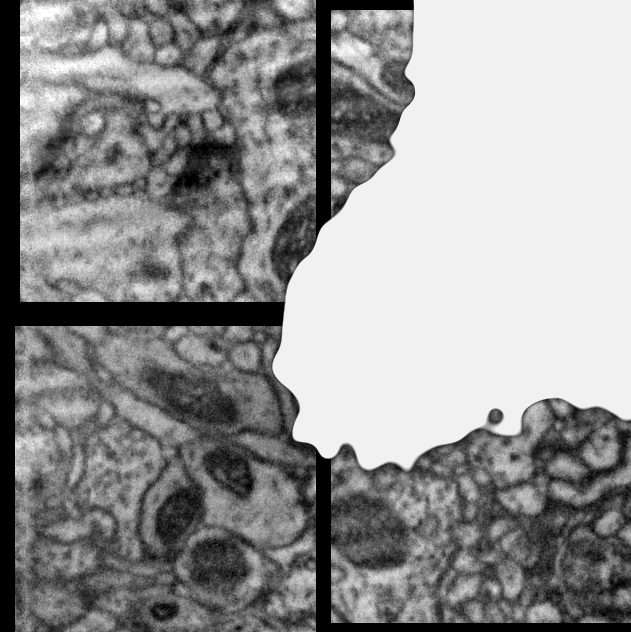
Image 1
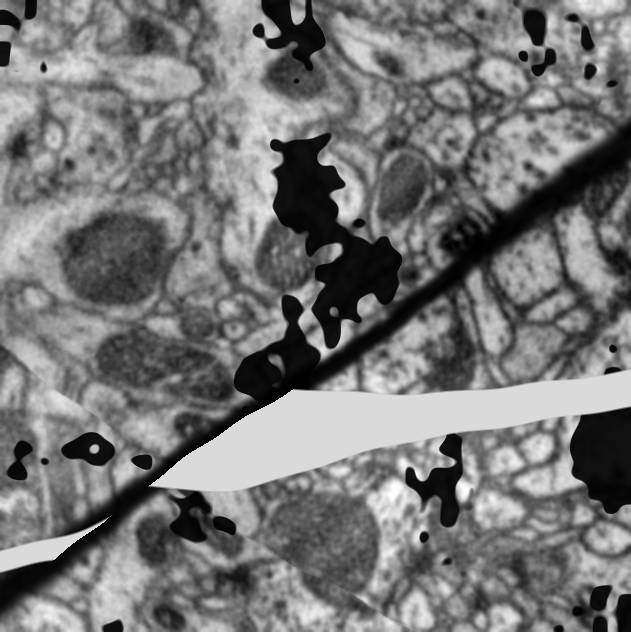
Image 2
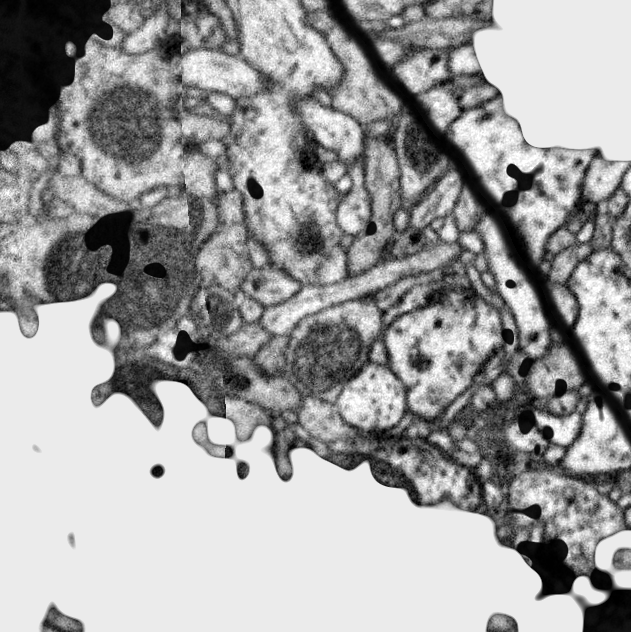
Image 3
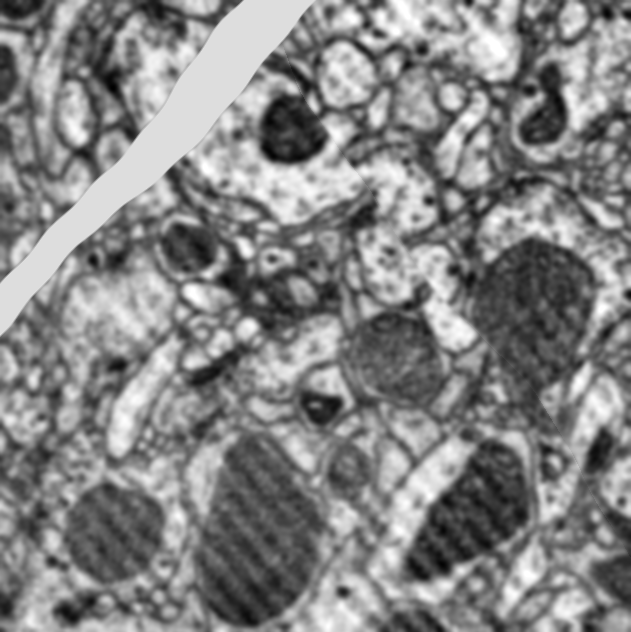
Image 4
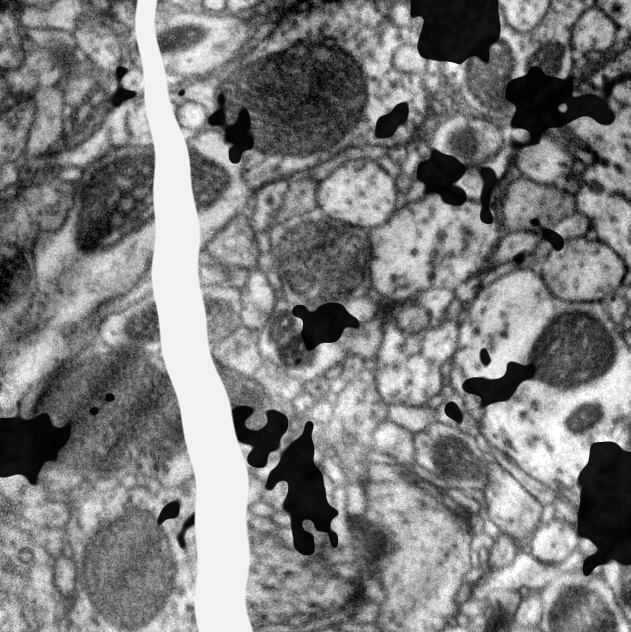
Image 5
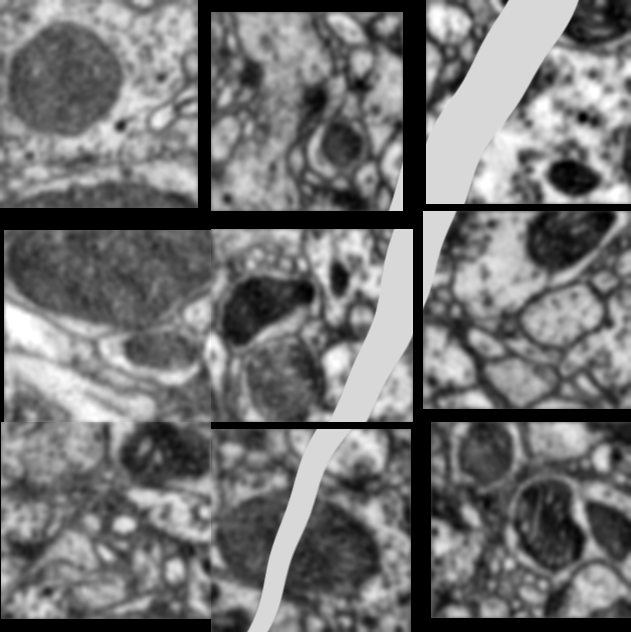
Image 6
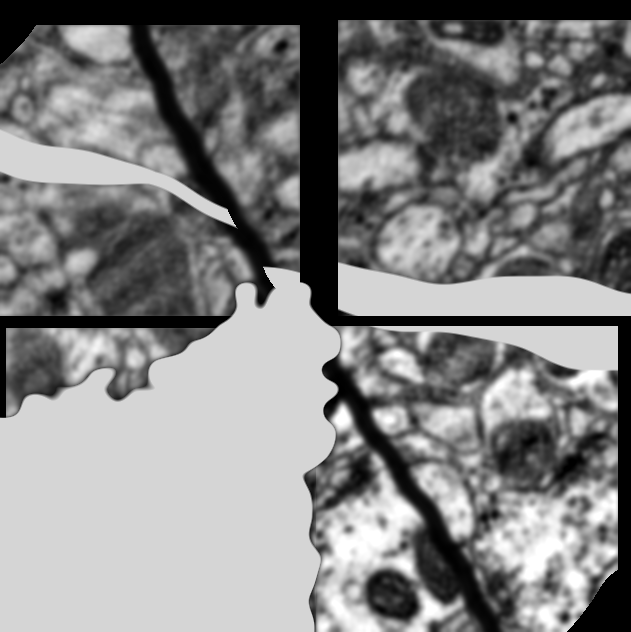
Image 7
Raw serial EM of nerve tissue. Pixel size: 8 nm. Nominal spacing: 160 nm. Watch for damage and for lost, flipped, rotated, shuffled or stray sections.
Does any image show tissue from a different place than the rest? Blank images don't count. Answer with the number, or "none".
none

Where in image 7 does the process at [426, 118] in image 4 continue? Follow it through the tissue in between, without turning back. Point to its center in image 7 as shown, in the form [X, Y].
[460, 427]

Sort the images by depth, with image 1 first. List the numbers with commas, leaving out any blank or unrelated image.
1, 2, 3, 4, 5, 6, 7

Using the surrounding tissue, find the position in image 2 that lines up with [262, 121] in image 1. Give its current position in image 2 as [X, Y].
[232, 111]

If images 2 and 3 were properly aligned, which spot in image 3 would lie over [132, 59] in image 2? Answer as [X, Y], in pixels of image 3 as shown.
[162, 88]

